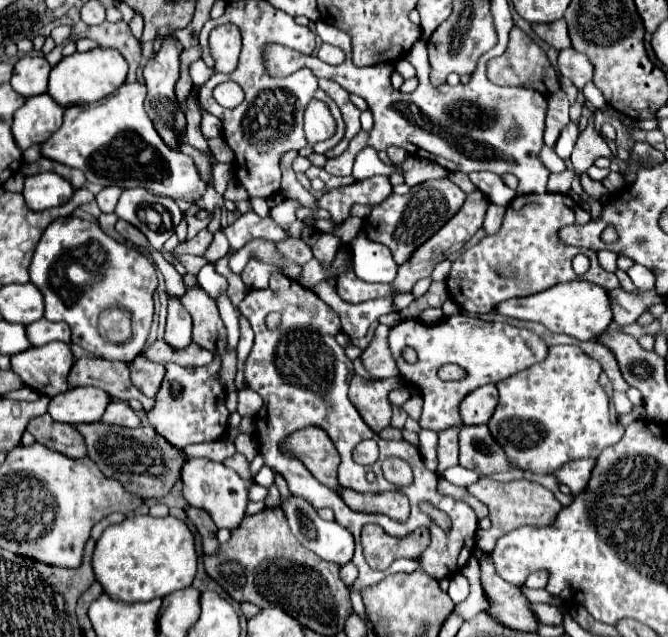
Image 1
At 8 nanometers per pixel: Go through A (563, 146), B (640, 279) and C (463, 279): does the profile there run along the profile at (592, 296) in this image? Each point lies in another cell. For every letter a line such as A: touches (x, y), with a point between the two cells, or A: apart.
A: apart
B: apart
C: touches (536, 292)

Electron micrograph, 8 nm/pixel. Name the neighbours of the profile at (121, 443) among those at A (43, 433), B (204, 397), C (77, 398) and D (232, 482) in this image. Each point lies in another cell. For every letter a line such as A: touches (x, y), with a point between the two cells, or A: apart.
A: touches (83, 438)
B: touches (165, 437)
C: touches (88, 422)
D: touches (181, 469)

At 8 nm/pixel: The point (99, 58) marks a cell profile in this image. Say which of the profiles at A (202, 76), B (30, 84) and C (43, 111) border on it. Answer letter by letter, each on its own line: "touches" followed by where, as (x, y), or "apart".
A: apart
B: touches (48, 79)
C: touches (55, 100)

